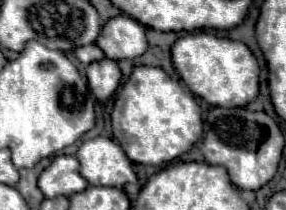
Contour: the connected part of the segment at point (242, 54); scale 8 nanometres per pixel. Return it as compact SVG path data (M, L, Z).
M193 32L181 36L173 48L173 66L179 72L181 80L189 86L193 94L203 98L211 106L235 108L247 106L259 94L259 66L253 52L243 44L227 38L213 36L209 32Z

